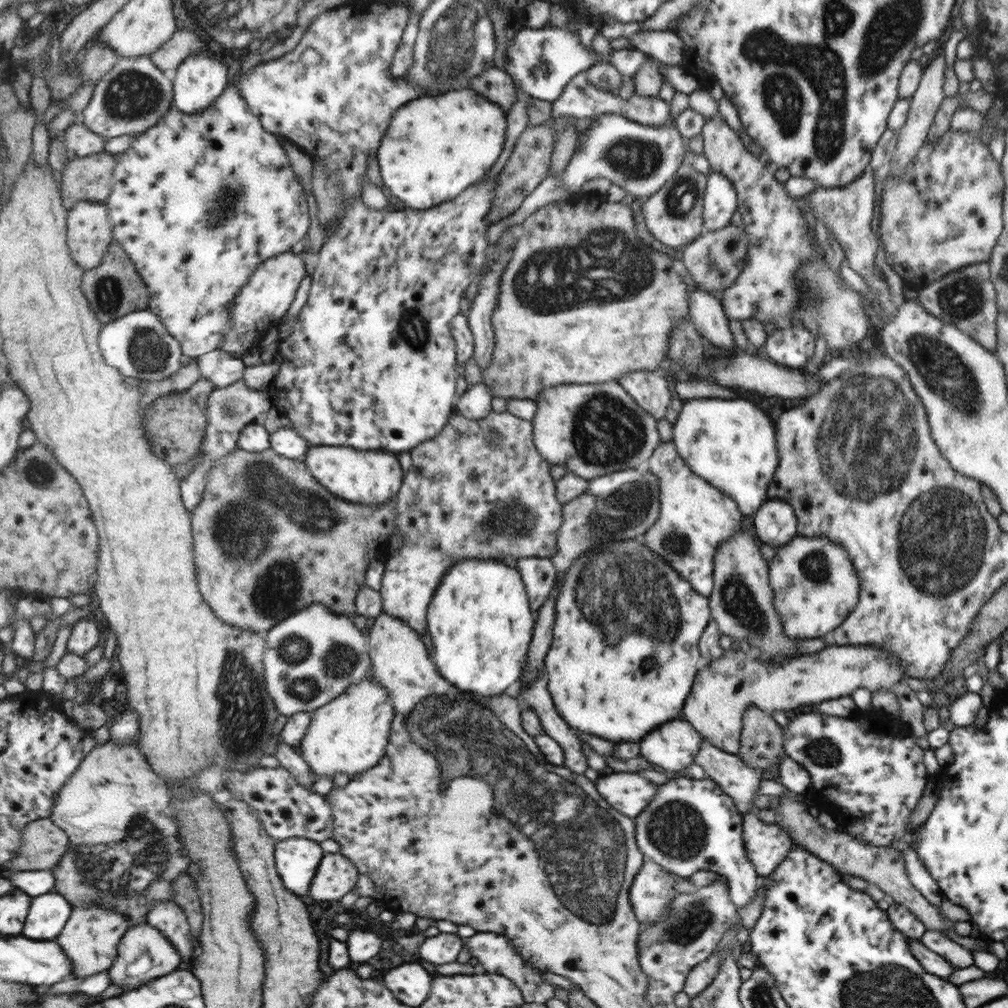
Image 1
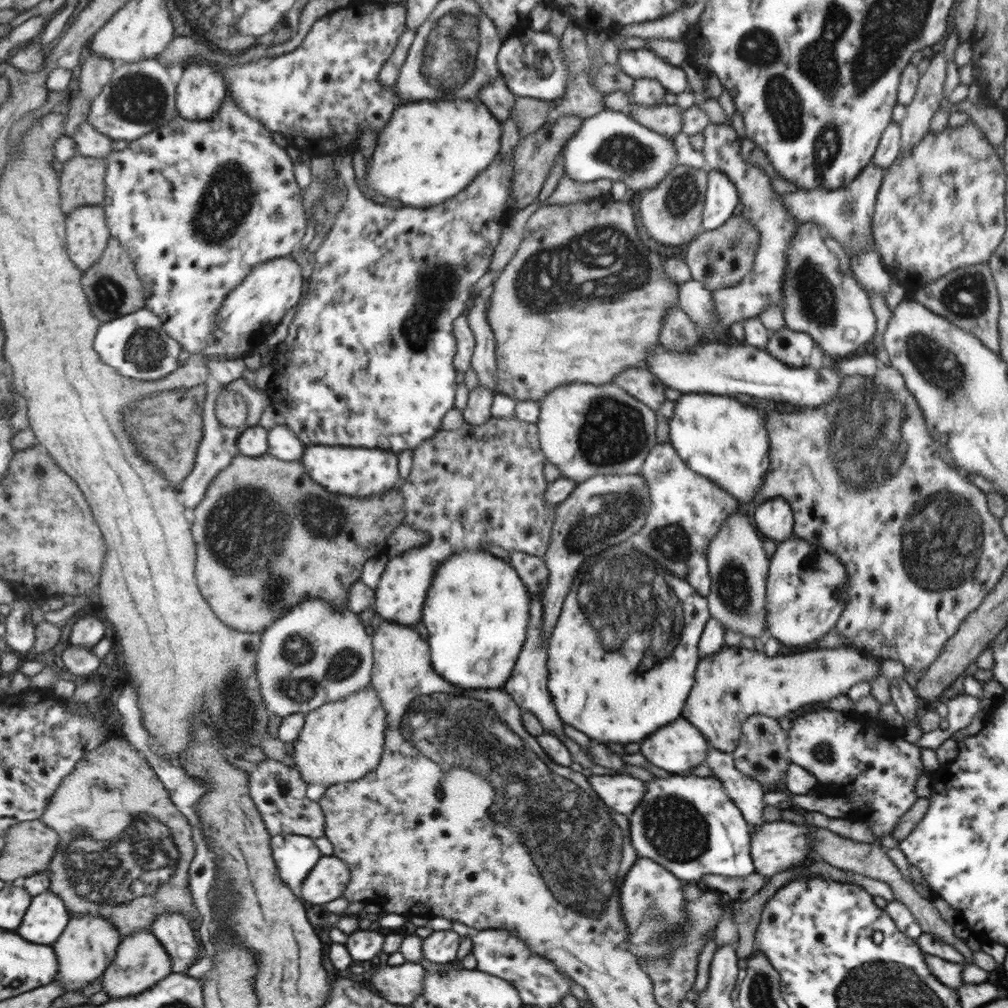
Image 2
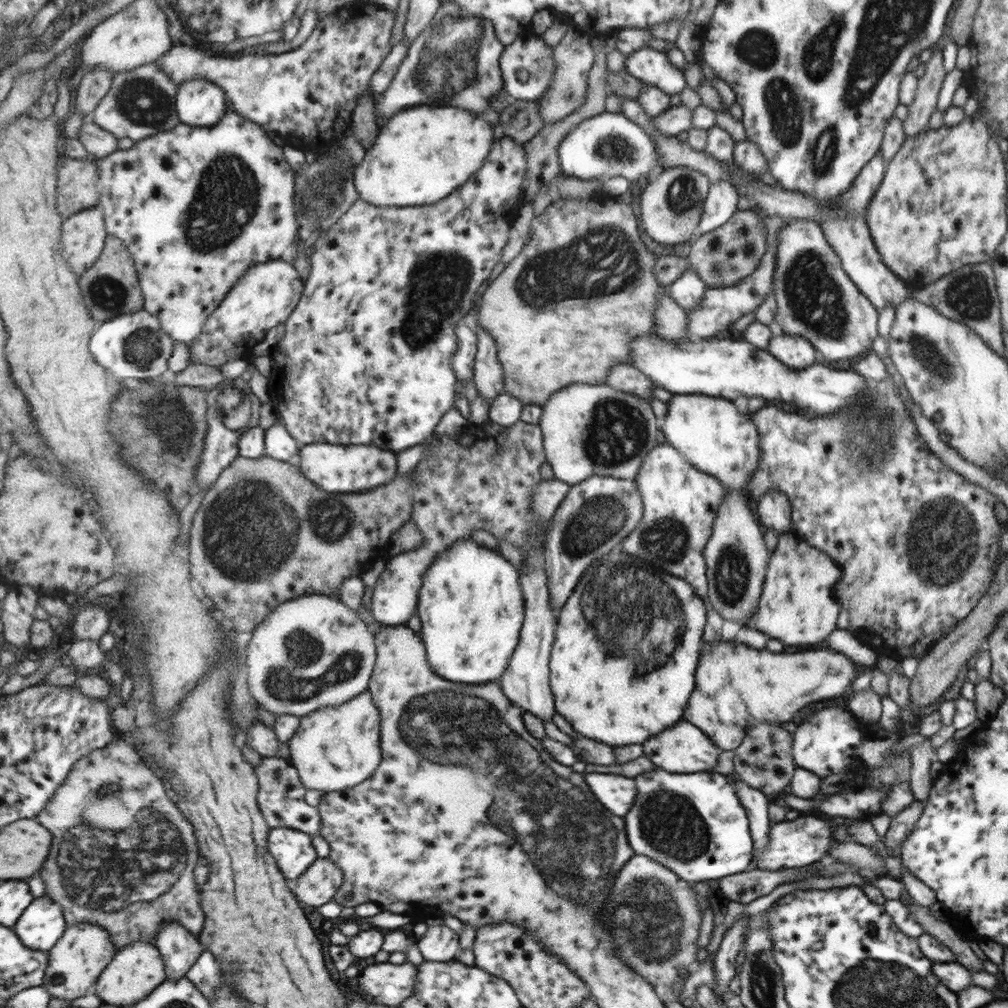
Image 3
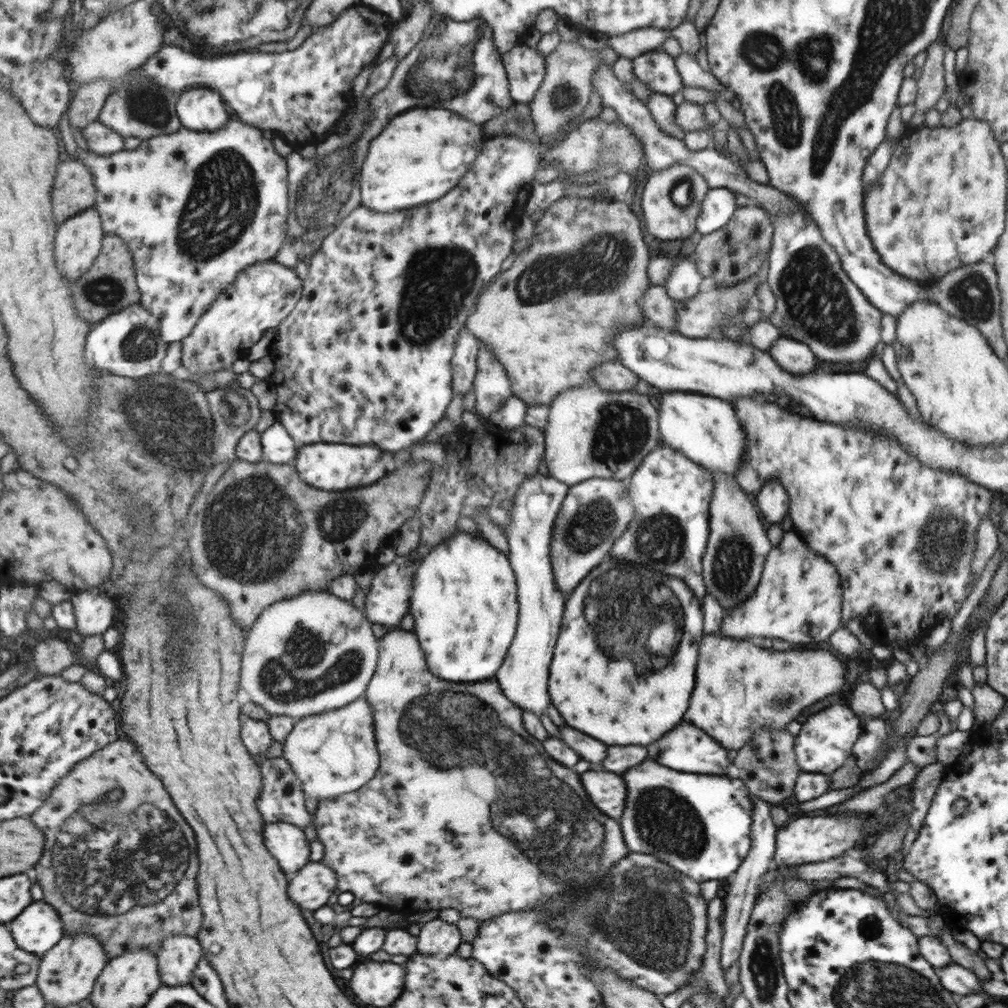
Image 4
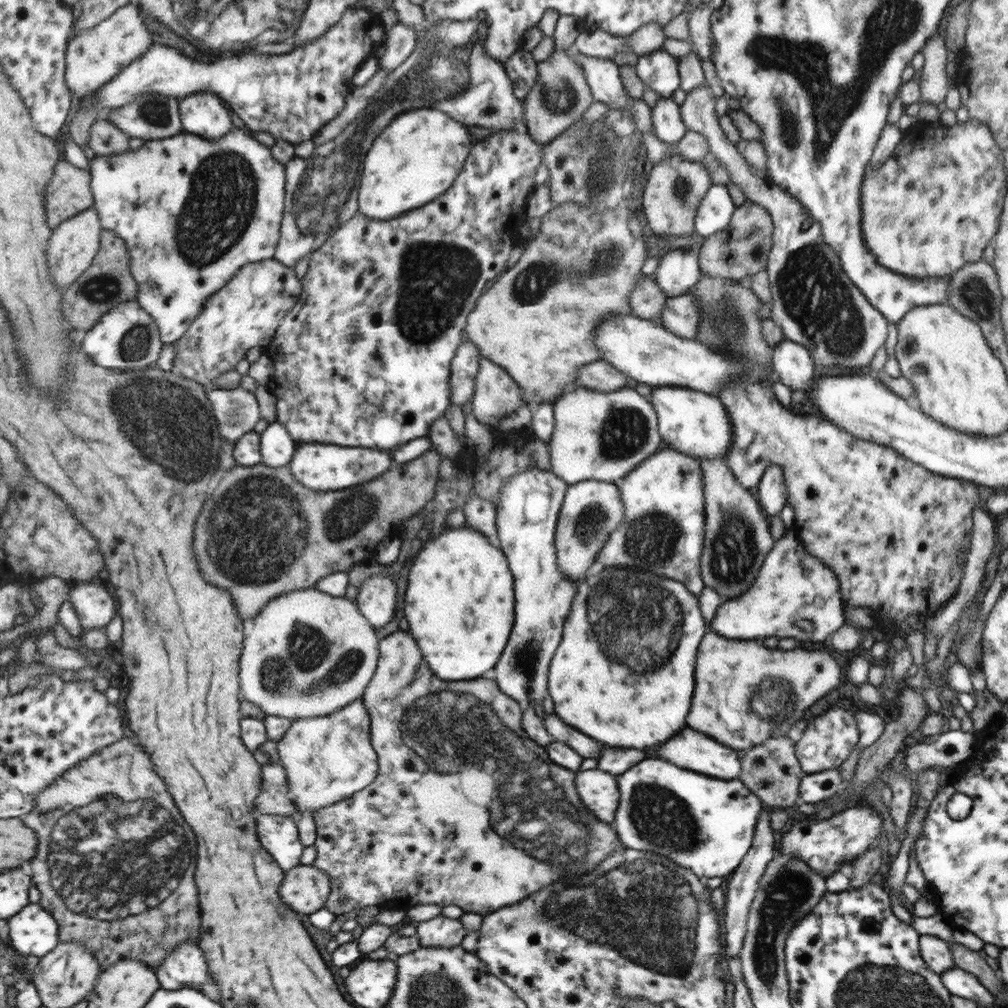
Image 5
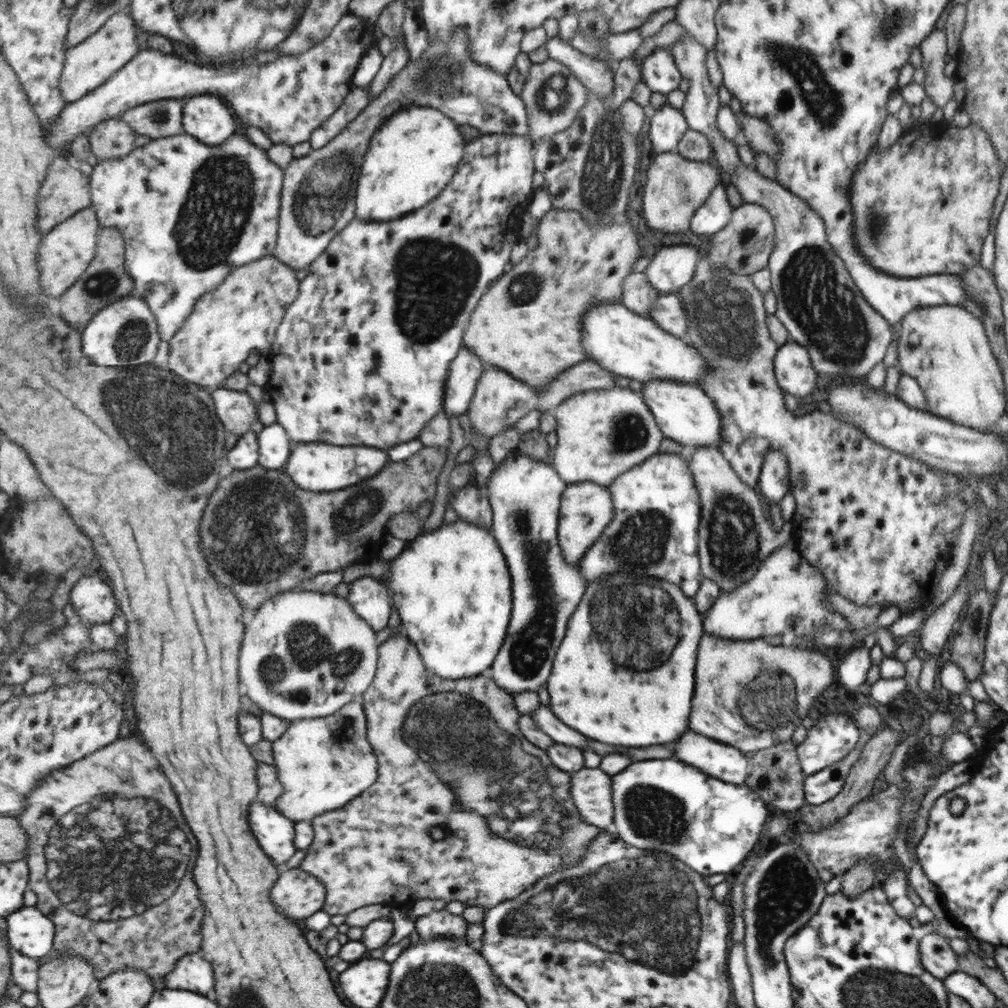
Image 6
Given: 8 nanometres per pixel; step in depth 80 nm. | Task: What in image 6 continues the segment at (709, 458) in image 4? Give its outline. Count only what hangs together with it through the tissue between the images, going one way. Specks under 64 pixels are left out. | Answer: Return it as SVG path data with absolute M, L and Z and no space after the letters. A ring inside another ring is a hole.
M648 380L642 383L640 395L652 411L665 438L679 443L685 450L689 448L713 446L720 442L720 413L712 397L705 396L697 384L675 380Z

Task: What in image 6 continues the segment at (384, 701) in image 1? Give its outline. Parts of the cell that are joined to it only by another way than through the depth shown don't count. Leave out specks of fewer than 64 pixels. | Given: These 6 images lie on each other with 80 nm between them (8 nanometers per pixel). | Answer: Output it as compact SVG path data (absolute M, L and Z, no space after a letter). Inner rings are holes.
M361 699L352 701L335 715L293 721L287 732L272 743L275 766L284 784L283 795L276 803L277 810L295 822L312 821L327 811L343 808L368 791L378 779L380 768L378 756L368 739L368 730L368 713Z

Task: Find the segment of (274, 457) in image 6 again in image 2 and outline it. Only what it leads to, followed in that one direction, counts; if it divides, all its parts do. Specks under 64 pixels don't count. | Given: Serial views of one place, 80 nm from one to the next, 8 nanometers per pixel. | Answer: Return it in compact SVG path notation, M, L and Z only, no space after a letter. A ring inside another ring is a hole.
M279 424L270 430L268 441L268 452L286 461L301 461L307 447L286 424Z

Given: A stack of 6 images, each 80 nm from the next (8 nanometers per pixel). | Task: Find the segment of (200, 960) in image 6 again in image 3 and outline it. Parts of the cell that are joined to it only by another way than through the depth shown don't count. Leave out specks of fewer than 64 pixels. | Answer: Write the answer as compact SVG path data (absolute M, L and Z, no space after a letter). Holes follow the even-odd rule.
M177 921L167 923L156 934L155 944L166 962L168 979L173 979L174 981L186 976L189 969L199 960L201 952L205 948L199 939L199 935L194 935L186 926Z

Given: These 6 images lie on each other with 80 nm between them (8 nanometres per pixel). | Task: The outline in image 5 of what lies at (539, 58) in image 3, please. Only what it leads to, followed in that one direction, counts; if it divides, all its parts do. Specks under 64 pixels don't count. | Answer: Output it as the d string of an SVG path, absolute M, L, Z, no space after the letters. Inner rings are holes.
M523 50L513 52L513 55L509 56L509 60L503 64L504 72L512 86L513 96L521 102L523 102L525 94L528 94L535 84L535 79L537 79L535 66L536 62L531 57L530 52Z

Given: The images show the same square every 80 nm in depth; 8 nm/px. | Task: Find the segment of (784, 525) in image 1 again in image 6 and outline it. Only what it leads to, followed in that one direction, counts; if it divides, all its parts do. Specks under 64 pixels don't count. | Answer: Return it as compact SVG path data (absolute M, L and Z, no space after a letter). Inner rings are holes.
M777 448L768 450L764 456L757 488L761 496L764 496L765 504L778 504L788 493L788 466L785 456Z

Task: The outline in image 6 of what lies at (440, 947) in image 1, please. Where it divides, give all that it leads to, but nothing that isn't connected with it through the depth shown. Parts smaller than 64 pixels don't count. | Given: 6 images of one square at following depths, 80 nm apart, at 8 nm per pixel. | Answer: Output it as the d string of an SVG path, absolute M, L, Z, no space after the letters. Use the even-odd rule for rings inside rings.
M446 909L433 911L429 915L417 918L415 930L423 940L443 936L446 938L464 938L466 922L461 915L450 914Z

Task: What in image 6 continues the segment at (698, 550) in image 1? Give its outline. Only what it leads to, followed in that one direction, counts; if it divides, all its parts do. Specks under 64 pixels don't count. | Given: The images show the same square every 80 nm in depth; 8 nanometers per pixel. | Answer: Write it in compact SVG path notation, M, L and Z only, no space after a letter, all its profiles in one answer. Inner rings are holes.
M657 453L622 472L607 488L612 493L615 516L601 534L601 540L581 555L578 572L583 581L589 582L617 570L629 570L649 576L655 574L657 579L681 588L685 596L693 596L703 580L697 560L701 505L688 460L674 453Z

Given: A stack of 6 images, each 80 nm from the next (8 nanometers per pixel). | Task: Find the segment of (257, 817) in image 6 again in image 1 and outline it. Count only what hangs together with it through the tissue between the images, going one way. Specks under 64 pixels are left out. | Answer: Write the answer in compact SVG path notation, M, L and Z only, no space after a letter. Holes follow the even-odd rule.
M297 837L277 841L276 863L284 885L308 898L325 854L315 840Z

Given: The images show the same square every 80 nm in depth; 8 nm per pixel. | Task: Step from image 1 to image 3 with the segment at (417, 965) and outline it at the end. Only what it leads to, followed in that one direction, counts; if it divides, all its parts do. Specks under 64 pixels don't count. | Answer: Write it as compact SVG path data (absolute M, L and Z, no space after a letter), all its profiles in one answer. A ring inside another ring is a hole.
M409 961L398 965L391 962L375 964L363 970L359 986L365 992L365 996L373 996L377 1004L399 1007L413 997L418 974L418 966Z

